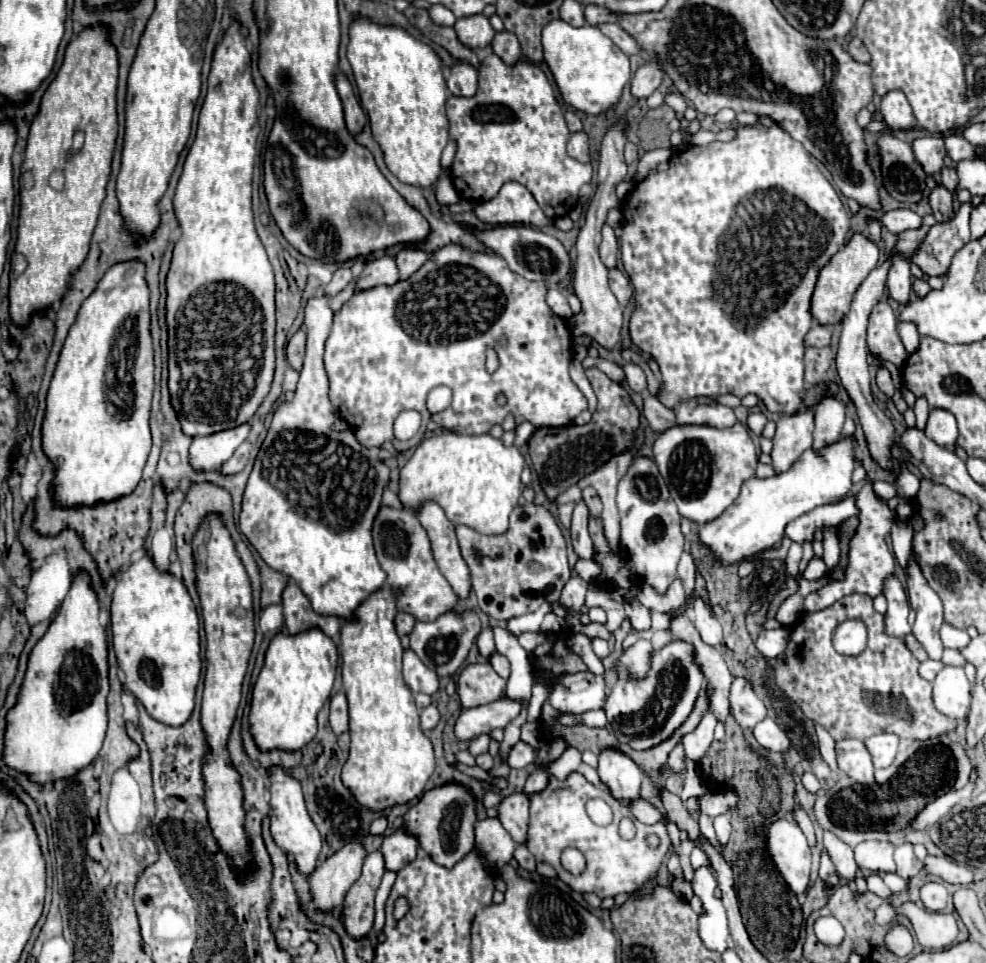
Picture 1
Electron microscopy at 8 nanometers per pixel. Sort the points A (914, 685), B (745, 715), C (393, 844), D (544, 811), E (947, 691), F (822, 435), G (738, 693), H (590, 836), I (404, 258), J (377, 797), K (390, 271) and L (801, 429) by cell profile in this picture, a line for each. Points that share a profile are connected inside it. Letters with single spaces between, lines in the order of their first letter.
A
B G
C
D H
E
F
I
J
K
L

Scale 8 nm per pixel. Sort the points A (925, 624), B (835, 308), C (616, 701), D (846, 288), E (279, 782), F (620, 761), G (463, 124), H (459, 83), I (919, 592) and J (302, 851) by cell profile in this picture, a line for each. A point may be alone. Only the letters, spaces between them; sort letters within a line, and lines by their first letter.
A I
B D
C
E J
F
G
H

